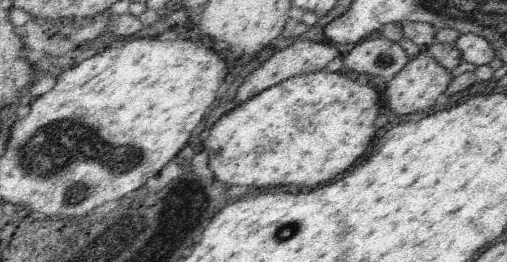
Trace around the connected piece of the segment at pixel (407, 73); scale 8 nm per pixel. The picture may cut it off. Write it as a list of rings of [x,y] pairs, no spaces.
[[[424,49],[419,55],[411,59],[403,70],[400,70],[387,82],[385,94],[382,95],[383,103],[389,107],[389,110],[395,116],[407,116],[407,114],[415,114],[415,112],[425,112],[433,104],[443,99],[444,92],[449,88],[451,80],[453,80],[451,70],[437,64],[437,60],[433,60],[427,54],[427,50]]]

